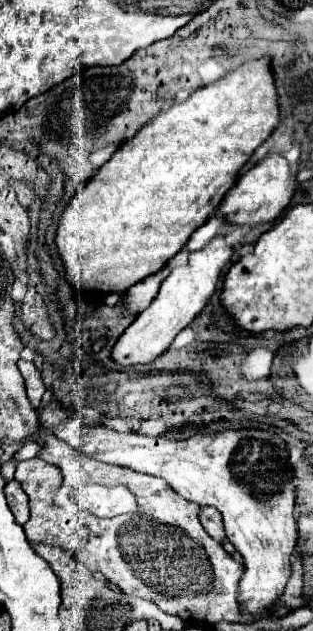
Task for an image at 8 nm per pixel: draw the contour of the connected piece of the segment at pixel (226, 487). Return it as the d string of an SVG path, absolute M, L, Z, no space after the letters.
M79 417L67 419L55 429L55 437L79 449L81 453L89 453L91 457L105 463L119 463L125 467L133 467L135 471L155 475L165 479L181 497L195 501L197 505L211 505L221 511L225 521L227 539L241 553L245 563L245 575L239 583L239 601L241 609L247 613L261 615L271 603L283 593L285 583L291 575L289 563L297 543L297 525L295 525L295 475L289 467L289 453L285 441L265 429L229 429L209 435L193 435L189 439L167 439L167 437L143 437L137 433L119 433L107 427L85 427Z

